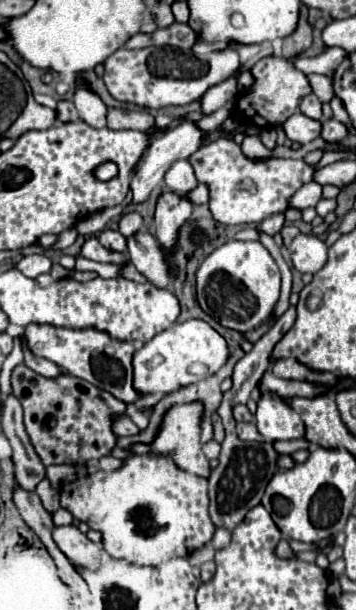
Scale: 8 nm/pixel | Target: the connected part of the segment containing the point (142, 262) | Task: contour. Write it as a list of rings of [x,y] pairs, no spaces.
[[[148,230],[136,232],[136,236],[128,238],[128,262],[136,266],[140,274],[148,278],[148,282],[158,288],[166,288],[170,282],[168,262],[160,248],[156,248],[156,238]]]

